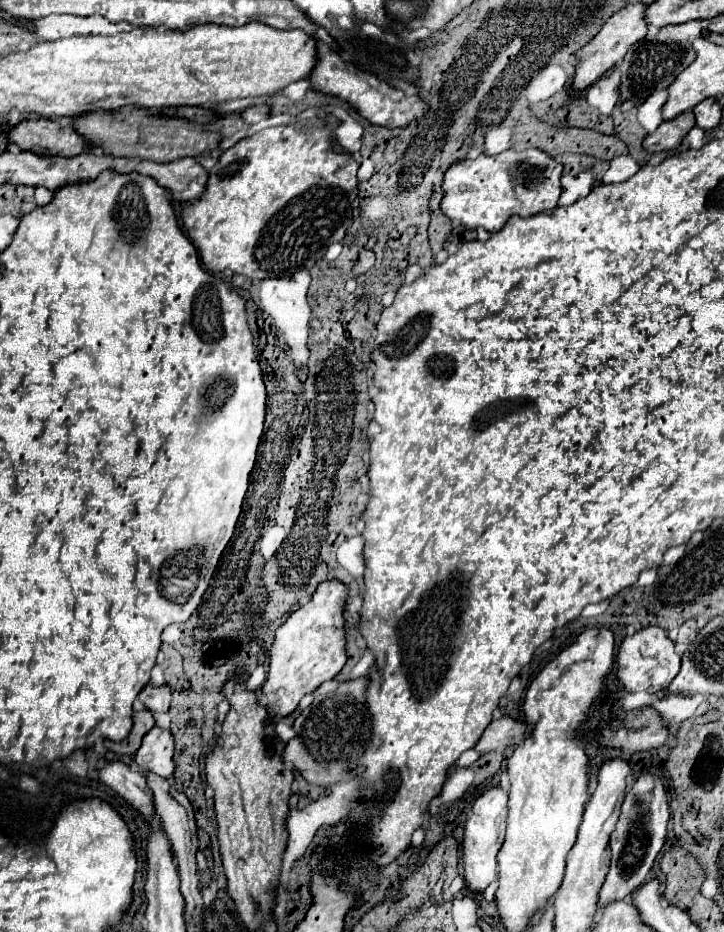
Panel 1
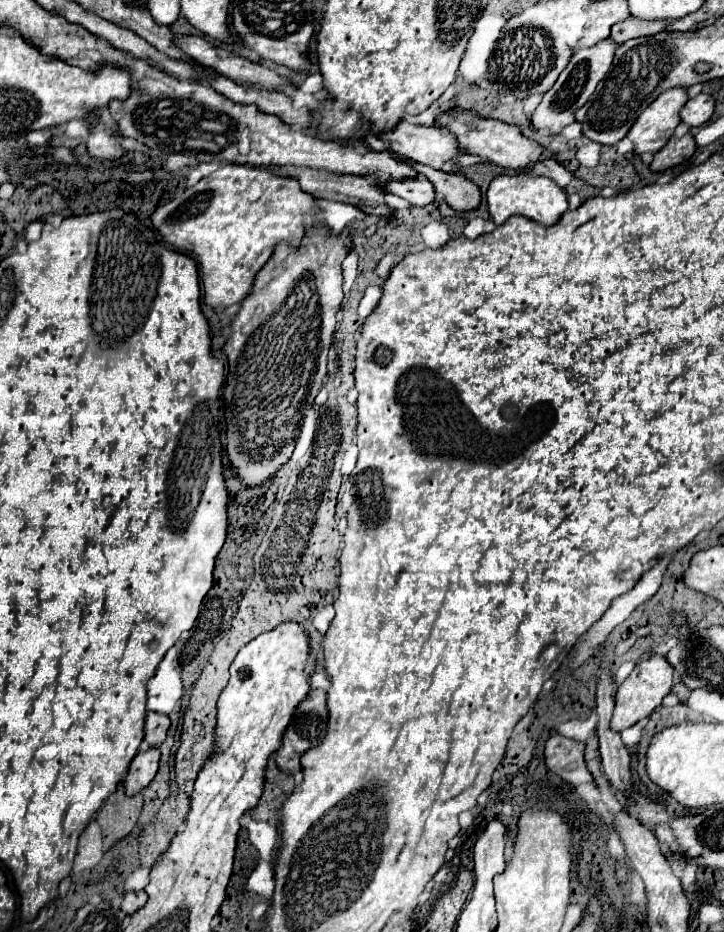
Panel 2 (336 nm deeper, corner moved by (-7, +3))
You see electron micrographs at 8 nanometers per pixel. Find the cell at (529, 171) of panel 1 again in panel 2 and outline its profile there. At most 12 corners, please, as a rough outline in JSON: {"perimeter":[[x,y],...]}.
{"perimeter":[[501,174],[489,184],[495,226],[521,216],[551,226],[567,194],[547,176]]}

